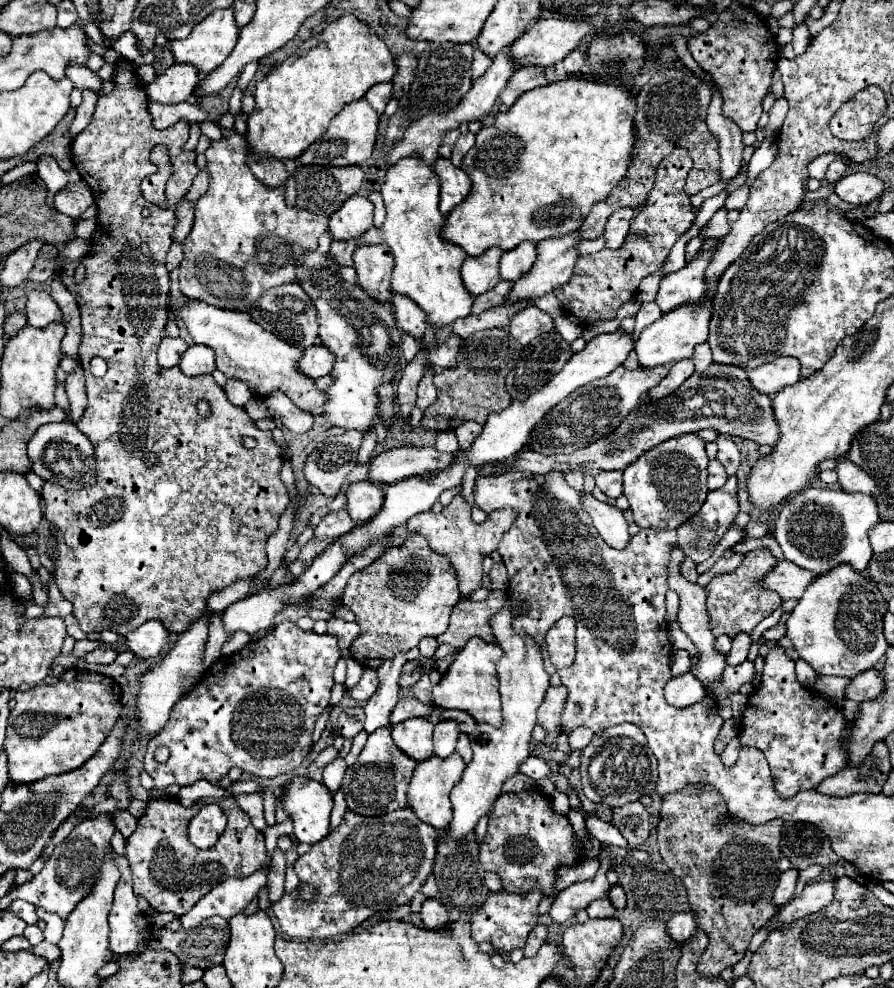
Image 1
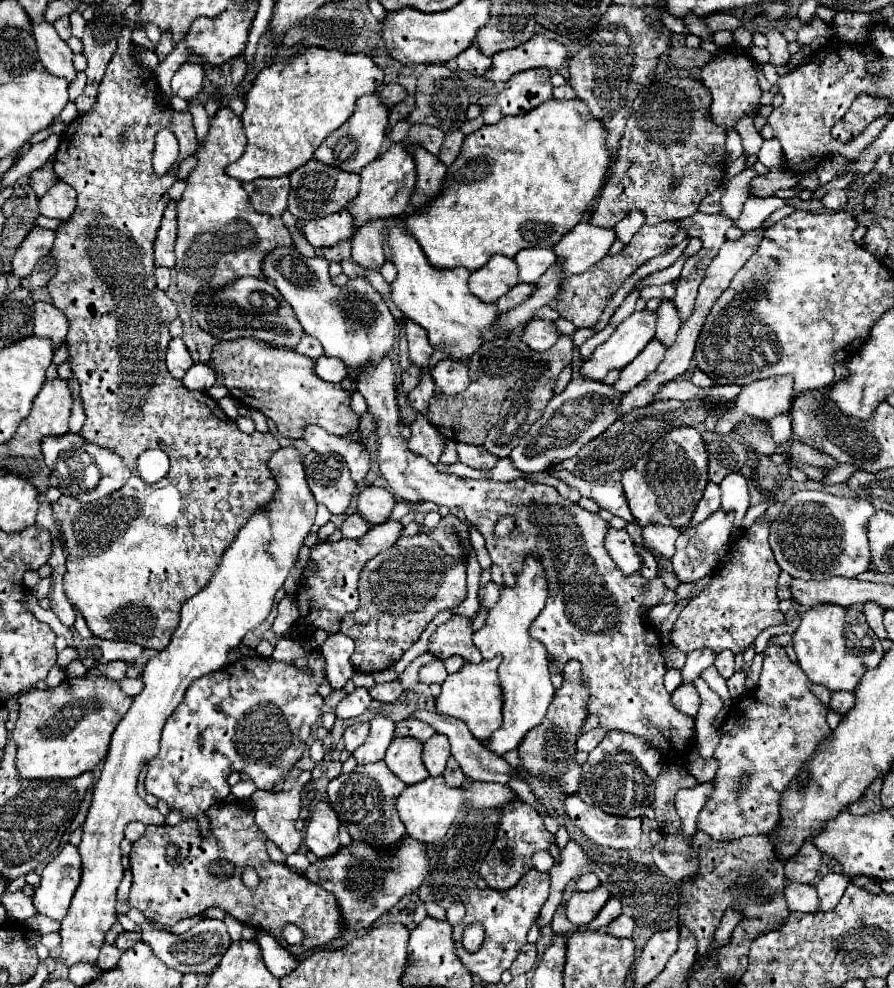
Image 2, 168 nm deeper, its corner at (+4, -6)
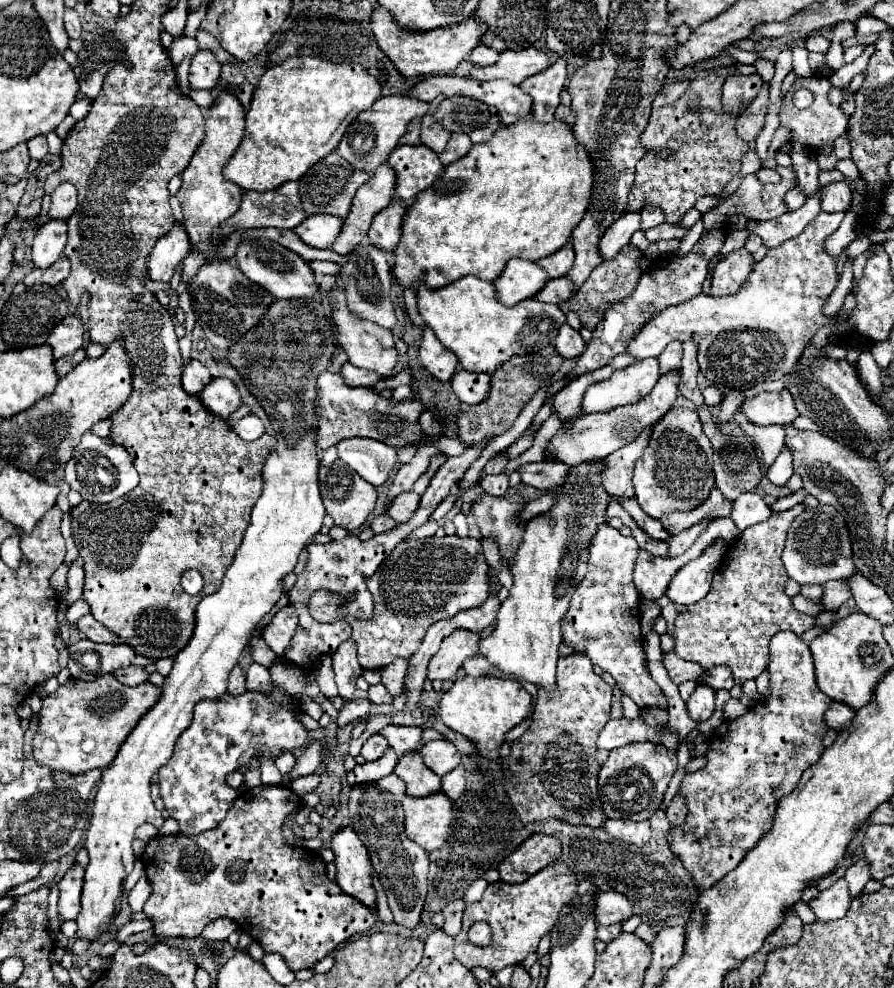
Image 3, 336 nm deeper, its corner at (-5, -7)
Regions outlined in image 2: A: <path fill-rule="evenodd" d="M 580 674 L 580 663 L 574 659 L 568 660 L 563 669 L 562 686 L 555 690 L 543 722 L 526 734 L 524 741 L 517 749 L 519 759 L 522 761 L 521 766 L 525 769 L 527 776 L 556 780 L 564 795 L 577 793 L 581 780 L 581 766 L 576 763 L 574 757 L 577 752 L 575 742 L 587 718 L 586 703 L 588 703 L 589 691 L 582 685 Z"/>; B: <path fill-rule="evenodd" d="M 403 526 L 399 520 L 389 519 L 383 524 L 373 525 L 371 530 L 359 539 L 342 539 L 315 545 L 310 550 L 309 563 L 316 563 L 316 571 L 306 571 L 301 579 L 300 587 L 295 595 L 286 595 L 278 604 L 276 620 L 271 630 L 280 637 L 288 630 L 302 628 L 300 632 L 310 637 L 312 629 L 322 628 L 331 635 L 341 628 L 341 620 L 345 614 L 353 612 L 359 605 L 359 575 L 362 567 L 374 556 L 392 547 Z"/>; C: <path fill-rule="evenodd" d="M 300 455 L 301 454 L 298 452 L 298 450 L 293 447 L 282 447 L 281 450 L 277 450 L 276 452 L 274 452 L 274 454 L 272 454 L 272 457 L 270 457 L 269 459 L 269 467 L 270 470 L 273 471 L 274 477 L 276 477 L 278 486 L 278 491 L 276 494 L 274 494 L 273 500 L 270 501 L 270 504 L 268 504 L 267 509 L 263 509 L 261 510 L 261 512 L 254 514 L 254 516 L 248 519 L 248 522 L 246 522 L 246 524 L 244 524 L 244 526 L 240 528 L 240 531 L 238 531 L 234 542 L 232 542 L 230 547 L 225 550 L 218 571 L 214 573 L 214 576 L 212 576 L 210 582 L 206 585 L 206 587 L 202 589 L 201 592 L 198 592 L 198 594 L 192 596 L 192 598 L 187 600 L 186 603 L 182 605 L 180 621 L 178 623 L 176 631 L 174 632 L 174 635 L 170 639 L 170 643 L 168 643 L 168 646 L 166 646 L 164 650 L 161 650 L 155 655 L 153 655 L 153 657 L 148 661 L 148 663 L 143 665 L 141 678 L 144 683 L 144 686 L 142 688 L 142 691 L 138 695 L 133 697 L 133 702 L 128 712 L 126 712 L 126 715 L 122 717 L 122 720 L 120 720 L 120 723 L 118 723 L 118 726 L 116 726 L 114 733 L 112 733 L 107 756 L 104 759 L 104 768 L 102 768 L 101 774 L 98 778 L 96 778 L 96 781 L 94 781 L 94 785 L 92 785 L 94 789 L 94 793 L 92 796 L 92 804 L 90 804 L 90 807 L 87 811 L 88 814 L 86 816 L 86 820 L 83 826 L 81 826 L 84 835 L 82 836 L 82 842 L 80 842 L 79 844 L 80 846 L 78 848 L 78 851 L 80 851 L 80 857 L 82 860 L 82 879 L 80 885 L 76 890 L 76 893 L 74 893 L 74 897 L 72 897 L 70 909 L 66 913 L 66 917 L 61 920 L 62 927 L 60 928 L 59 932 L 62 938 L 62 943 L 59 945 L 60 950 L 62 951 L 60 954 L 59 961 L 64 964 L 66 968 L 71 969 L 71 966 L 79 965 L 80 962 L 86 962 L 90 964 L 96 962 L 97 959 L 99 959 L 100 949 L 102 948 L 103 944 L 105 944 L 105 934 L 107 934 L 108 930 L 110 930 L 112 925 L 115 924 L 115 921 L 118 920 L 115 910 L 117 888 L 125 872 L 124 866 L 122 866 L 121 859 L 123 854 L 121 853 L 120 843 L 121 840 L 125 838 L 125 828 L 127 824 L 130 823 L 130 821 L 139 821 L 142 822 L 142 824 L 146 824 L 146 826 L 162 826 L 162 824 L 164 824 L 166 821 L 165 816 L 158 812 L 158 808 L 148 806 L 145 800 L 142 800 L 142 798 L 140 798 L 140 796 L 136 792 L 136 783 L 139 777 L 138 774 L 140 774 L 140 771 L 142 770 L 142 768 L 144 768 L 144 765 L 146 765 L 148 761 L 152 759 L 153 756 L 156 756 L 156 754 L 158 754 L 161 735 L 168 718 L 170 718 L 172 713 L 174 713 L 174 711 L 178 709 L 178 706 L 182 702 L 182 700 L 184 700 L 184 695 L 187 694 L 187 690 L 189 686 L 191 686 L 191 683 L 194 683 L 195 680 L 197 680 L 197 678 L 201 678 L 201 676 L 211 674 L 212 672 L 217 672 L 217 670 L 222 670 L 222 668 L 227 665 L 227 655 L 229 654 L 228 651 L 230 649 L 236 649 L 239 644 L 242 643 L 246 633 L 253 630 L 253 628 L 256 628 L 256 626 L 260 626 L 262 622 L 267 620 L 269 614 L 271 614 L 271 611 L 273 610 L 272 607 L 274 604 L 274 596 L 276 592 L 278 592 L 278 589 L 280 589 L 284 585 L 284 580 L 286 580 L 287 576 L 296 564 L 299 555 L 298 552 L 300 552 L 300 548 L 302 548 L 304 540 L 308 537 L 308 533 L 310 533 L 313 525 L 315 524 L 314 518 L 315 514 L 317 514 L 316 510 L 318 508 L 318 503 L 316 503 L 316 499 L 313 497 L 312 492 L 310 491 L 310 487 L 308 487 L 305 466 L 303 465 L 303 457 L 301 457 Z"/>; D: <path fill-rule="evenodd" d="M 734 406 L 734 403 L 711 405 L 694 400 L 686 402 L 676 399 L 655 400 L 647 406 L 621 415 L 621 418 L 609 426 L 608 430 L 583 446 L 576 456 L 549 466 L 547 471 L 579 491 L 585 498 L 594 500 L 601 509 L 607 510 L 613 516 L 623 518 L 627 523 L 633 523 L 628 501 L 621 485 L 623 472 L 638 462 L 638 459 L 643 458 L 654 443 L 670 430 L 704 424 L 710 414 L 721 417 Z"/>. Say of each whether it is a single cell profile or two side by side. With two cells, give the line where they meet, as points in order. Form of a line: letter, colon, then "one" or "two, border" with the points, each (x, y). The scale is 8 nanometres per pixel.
A: one
B: two, border (295, 595), (298, 609), (296, 627)
C: one
D: two, border (552, 472), (565, 469), (586, 480), (620, 481)

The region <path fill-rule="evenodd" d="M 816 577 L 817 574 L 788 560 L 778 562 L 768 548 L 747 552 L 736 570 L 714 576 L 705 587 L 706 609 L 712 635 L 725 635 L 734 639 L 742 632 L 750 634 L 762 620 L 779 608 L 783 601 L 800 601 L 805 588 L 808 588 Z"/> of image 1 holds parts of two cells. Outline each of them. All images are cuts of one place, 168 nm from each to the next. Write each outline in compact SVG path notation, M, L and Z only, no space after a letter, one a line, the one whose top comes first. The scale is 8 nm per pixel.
M758 548L744 555L741 564L734 571L718 574L706 586L709 628L712 635L734 639L744 632L750 634L762 620L770 616L783 603L780 595L762 585L765 576L777 566L778 560L768 548Z
M784 559L781 562L779 561L772 572L765 576L762 585L777 592L777 595L780 595L783 601L800 601L805 588L808 588L808 585L816 577L818 577L817 574Z

